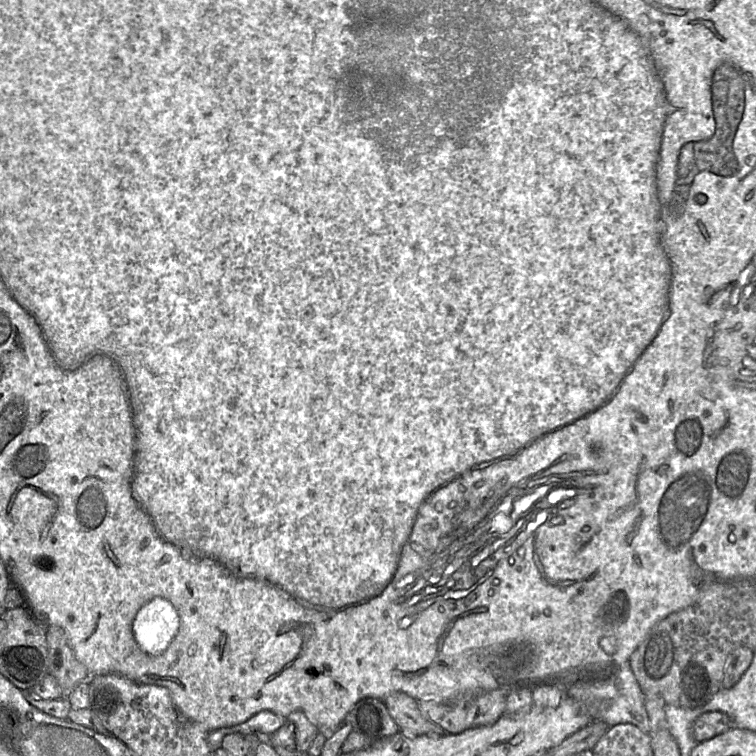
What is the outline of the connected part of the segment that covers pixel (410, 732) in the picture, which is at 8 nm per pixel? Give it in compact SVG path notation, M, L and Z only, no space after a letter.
M395 692L384 699L386 707L399 726L400 732L407 736L448 734L440 725L424 716L418 702L404 692Z

